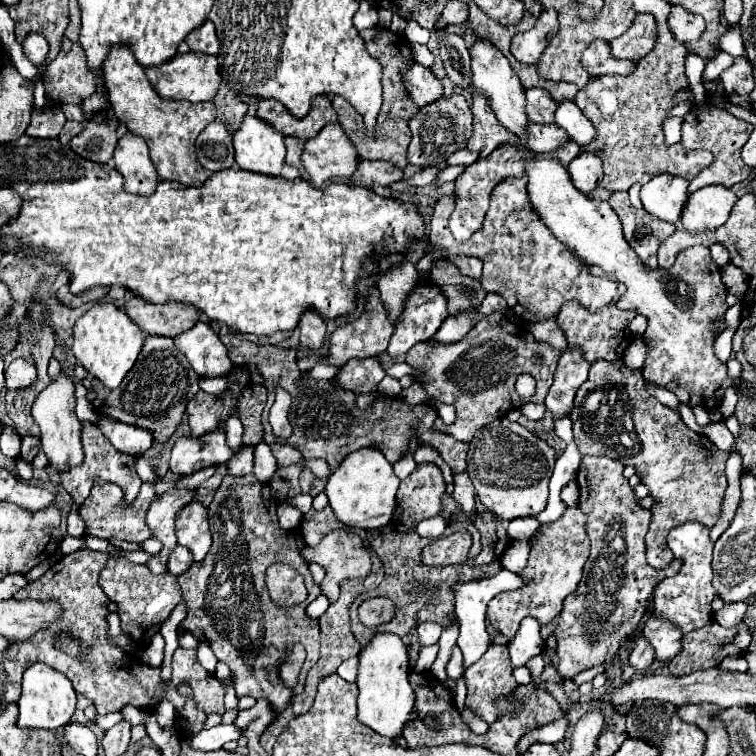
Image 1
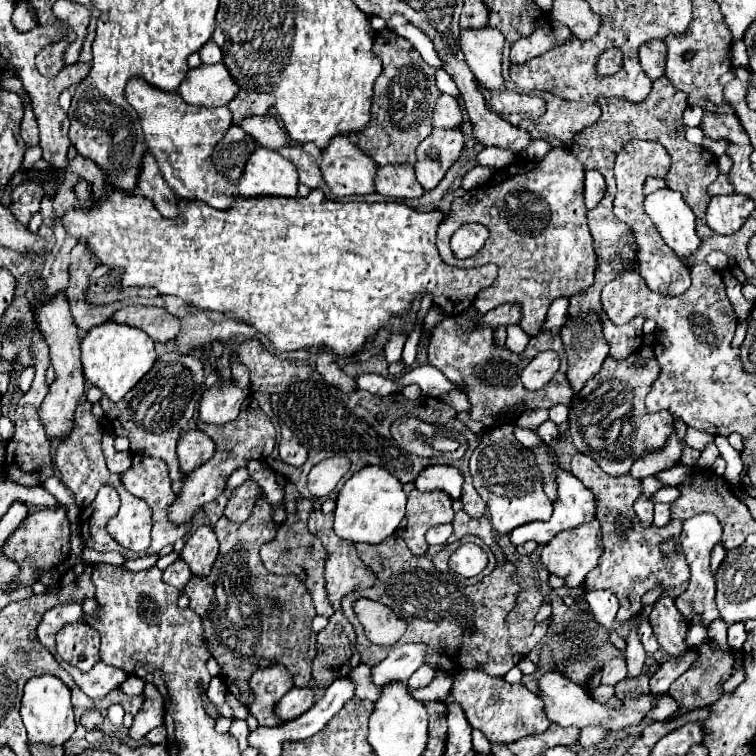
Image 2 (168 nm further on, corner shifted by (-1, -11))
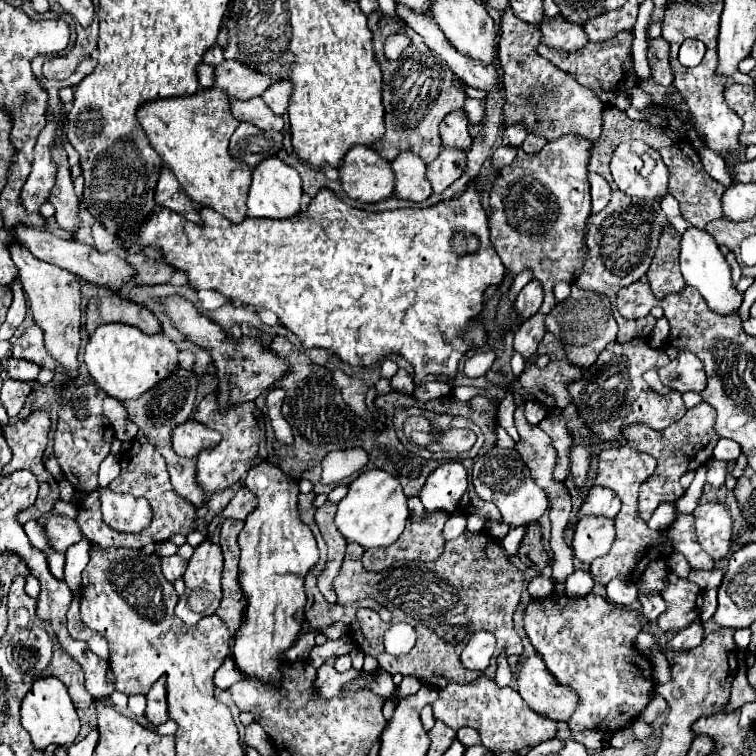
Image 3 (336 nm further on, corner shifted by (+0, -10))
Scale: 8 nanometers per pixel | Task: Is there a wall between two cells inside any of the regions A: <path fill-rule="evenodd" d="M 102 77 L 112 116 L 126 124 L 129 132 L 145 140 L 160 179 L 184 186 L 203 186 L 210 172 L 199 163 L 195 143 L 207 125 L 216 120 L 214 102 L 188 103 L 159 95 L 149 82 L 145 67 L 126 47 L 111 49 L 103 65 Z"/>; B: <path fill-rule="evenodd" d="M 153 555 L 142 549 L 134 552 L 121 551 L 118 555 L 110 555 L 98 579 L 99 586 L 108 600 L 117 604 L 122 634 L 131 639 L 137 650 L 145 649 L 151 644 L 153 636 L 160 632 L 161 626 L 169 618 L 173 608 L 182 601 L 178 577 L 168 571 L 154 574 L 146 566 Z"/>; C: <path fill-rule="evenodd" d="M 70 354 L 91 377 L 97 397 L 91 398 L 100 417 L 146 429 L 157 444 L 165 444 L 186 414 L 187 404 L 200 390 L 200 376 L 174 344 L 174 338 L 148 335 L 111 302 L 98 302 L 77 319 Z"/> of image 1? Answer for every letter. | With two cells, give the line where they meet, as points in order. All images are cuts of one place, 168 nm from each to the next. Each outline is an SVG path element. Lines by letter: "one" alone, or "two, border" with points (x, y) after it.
A: one
B: two, border (118, 554), (131, 561), (145, 565)
C: two, border (146, 336), (134, 364), (116, 388), (106, 388), (97, 378), (93, 376), (91, 378)

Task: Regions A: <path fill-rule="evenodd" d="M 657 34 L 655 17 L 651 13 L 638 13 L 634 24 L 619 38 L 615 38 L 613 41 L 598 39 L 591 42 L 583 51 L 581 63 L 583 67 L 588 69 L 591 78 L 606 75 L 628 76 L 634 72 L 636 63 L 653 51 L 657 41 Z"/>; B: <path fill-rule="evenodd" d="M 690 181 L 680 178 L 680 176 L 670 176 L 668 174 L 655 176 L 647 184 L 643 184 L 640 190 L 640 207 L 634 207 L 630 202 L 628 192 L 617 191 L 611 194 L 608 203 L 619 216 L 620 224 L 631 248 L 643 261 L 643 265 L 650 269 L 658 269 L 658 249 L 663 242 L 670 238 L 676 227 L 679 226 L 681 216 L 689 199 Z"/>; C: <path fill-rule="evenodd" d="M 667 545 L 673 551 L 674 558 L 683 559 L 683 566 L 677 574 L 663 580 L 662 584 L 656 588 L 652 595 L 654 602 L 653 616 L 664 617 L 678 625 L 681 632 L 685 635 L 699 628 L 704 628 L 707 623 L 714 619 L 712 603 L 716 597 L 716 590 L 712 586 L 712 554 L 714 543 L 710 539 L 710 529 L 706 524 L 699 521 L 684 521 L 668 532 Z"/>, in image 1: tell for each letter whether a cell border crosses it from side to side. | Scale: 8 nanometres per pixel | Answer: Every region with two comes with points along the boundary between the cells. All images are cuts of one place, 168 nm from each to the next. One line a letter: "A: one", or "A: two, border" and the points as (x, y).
A: two, border (610, 41), (610, 52), (615, 57), (631, 59), (635, 63)
B: two, border (640, 206), (658, 219), (676, 226)
C: one

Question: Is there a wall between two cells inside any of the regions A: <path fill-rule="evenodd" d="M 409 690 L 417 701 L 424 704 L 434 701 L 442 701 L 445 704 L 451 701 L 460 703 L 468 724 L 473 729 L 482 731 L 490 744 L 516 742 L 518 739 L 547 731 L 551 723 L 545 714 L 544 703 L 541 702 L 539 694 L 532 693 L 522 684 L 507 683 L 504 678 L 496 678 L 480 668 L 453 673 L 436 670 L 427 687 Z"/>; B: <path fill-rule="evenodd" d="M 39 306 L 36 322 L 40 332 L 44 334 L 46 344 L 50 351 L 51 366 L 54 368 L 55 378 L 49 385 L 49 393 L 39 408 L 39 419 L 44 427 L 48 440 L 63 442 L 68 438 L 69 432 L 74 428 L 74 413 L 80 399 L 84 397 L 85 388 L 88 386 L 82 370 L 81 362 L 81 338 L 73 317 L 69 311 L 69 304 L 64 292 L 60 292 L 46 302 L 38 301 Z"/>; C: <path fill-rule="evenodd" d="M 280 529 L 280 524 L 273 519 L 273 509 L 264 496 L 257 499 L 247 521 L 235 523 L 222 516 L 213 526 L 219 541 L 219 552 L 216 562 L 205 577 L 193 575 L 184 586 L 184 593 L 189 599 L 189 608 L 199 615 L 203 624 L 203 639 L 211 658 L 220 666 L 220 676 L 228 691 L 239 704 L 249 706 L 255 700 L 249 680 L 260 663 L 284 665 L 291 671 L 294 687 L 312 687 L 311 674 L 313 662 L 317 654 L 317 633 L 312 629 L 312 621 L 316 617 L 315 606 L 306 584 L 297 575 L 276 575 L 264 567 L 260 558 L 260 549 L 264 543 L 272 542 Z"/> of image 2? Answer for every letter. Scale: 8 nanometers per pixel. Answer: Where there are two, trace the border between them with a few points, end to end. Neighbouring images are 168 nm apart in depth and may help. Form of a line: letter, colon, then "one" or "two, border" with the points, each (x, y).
A: two, border (452, 673), (451, 688), (445, 701)
B: one
C: one

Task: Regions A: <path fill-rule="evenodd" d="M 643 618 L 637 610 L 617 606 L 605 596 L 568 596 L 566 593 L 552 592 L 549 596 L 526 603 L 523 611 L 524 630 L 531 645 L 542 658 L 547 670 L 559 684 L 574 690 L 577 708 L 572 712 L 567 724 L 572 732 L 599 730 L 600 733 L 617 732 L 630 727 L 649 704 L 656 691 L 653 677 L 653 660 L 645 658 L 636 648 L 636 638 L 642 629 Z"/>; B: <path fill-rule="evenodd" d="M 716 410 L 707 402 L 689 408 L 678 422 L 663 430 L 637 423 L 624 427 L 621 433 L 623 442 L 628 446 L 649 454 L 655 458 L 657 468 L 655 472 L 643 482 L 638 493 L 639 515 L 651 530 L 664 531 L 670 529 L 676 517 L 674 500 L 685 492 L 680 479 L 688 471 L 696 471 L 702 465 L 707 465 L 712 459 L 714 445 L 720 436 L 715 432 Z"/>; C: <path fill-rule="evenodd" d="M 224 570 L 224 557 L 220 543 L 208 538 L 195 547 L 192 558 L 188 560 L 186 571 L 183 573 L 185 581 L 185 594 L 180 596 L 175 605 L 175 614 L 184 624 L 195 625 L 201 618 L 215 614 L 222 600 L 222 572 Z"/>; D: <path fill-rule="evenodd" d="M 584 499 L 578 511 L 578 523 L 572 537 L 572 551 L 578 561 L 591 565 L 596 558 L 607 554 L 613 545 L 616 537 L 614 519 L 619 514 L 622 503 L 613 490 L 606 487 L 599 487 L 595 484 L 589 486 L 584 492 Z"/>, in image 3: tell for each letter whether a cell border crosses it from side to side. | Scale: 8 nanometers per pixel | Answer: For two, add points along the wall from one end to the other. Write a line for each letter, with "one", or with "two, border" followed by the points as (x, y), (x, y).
A: one
B: two, border (673, 503), (662, 502), (654, 510), (647, 522)
C: one
D: two, border (578, 519), (589, 514), (600, 514), (613, 519)

